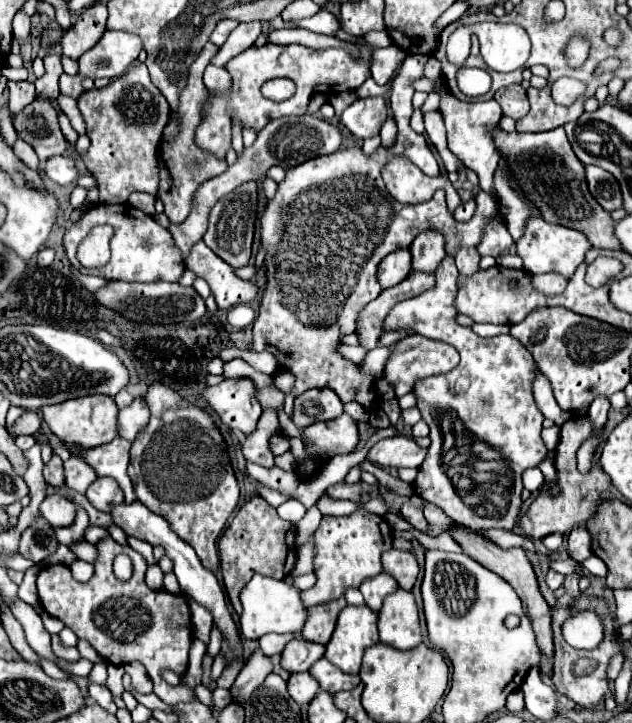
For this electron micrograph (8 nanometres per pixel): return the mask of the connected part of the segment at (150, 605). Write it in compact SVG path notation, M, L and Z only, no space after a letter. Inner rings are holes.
M111 537L97 543L99 559L95 561L95 575L87 583L73 579L67 565L47 565L37 577L37 591L41 607L61 619L77 637L87 639L97 653L113 665L125 665L131 661L141 661L153 687L163 683L159 677L161 669L171 669L177 675L187 671L187 655L191 647L191 611L183 595L173 595L169 591L153 591L145 585L147 561L131 547L115 543ZM125 553L133 561L133 575L121 581L113 573L113 559ZM179 603L181 603L181 627L179 627ZM181 629L181 635L179 635Z

